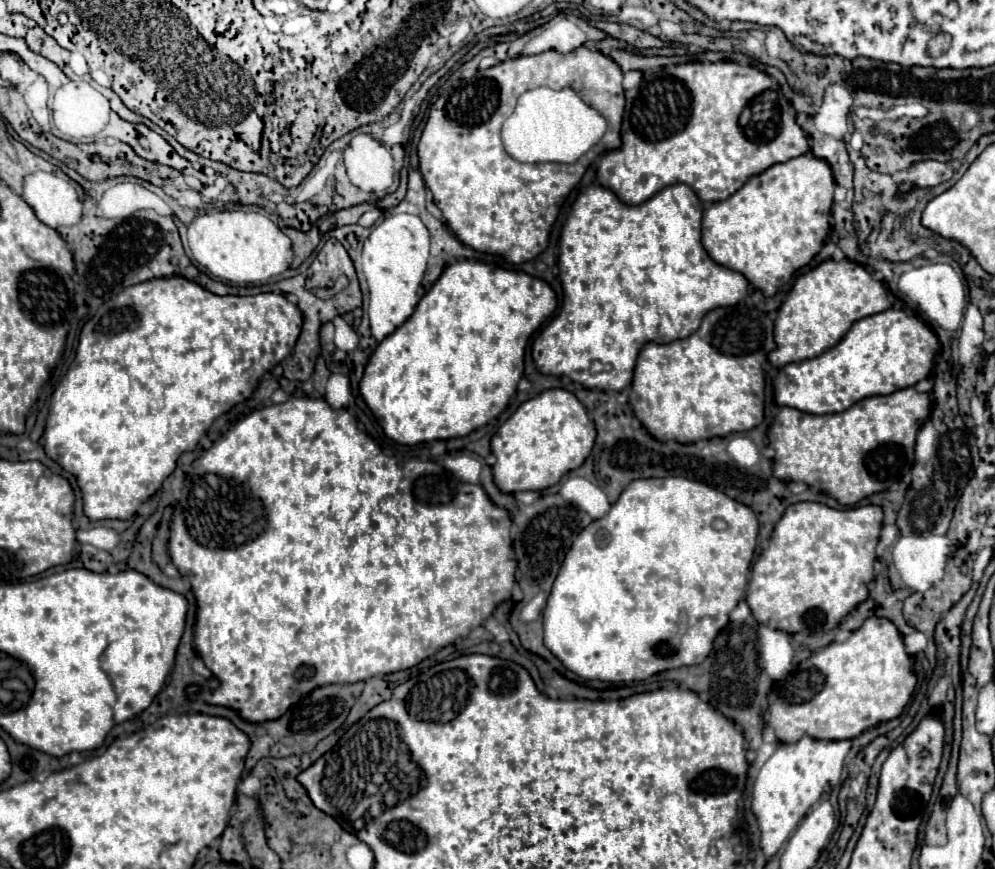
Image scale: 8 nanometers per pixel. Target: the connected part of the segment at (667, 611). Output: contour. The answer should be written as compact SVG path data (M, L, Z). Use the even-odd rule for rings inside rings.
M668 476L668 478L650 478L650 480L634 480L630 482L620 498L612 504L610 512L594 520L580 536L576 538L576 544L572 544L568 556L564 558L564 564L560 566L560 572L554 580L548 604L544 608L544 644L546 648L574 674L586 680L602 680L602 682L634 682L634 680L646 680L658 672L680 668L680 666L692 666L704 662L704 658L710 654L714 638L718 632L728 624L730 612L740 602L746 584L748 584L748 572L750 562L754 556L758 538L758 518L752 512L752 508L728 498L724 492L718 492L706 484L688 480L684 476ZM680 614L686 614L686 624L682 624Z

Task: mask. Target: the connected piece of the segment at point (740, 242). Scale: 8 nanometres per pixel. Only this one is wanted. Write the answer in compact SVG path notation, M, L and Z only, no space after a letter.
M804 154L792 158L784 164L774 164L760 176L752 176L744 188L734 192L728 200L714 202L702 218L702 244L710 258L730 270L736 270L748 278L752 286L764 292L764 296L774 296L792 276L810 264L810 260L822 250L826 234L830 230L830 208L834 194L834 176L830 164L822 158Z

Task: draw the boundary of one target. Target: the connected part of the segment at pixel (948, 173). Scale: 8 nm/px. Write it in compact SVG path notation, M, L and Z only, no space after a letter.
M924 160L920 164L914 164L908 170L908 180L902 182L900 192L908 192L912 186L936 186L946 180L950 180L954 170L948 166L948 162L938 162L938 160Z

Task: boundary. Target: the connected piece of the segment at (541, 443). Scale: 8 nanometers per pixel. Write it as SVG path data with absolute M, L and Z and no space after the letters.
M564 388L544 390L542 394L524 402L492 436L492 454L496 456L496 462L492 466L494 484L502 492L510 494L524 490L544 490L548 486L554 486L564 474L584 464L594 446L594 440L596 440L596 426L590 420L586 408L578 402L578 398Z

